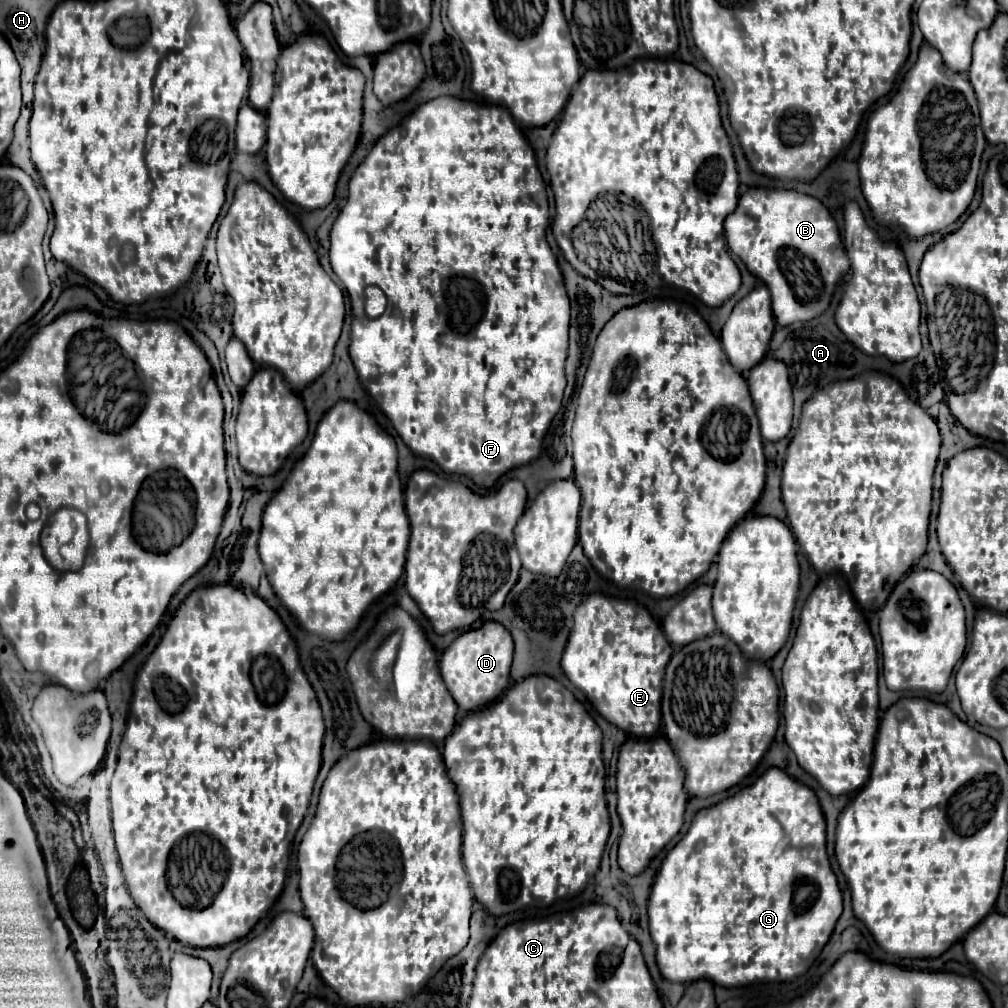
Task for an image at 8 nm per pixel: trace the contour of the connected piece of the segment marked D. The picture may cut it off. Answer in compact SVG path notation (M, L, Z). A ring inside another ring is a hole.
M485 622L477 630L461 634L441 656L441 676L461 710L477 710L497 700L509 684L513 638L499 622Z

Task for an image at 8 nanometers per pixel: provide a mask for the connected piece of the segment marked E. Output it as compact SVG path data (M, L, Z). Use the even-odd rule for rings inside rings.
M595 592L575 610L574 626L561 658L561 668L571 684L591 700L603 718L633 736L649 738L657 732L661 722L661 682L671 652L673 648L669 640L645 606Z

